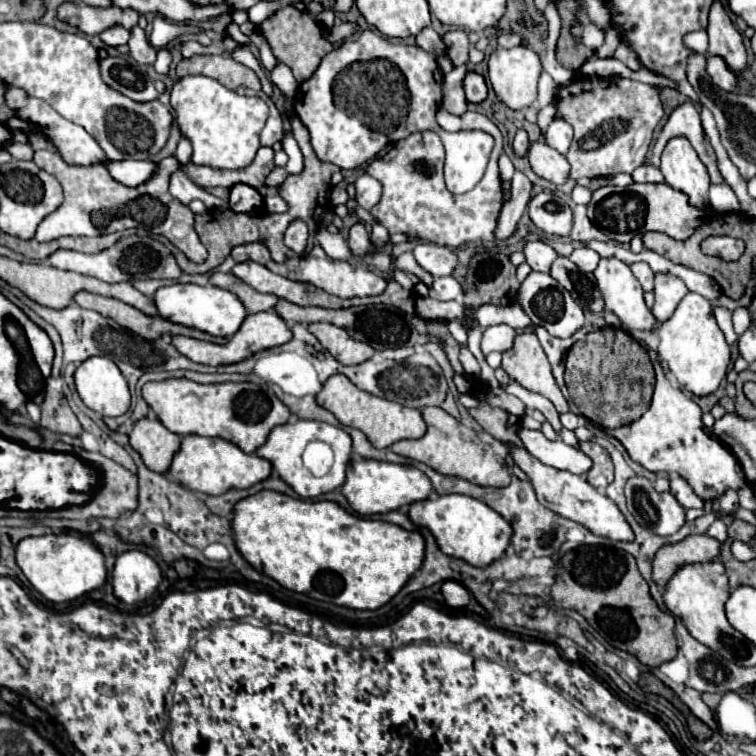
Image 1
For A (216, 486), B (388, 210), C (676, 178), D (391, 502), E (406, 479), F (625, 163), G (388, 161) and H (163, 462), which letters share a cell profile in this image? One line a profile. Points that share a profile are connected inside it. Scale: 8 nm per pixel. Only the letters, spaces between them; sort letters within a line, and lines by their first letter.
A
B G
C
D E
F
H

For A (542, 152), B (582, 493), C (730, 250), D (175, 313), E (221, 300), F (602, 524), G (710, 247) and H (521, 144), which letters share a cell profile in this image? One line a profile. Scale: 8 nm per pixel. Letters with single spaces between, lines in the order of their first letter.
A
B F
C G
D E
H

